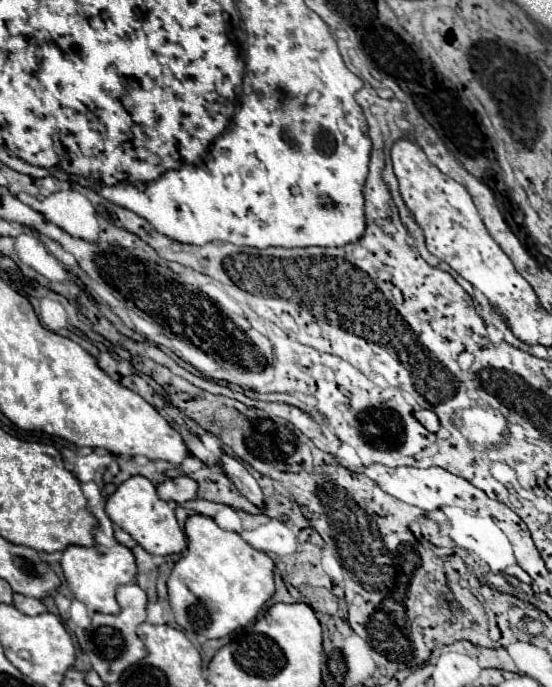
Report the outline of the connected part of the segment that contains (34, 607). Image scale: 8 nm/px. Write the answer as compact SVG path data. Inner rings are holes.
M15 594L13 606L15 606L17 610L21 610L23 614L31 614L31 616L37 616L37 614L47 612L47 606L45 606L41 600L31 598L31 596L23 596L23 594Z

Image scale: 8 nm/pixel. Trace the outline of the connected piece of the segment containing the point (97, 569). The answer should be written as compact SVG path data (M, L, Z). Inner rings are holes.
M123 544L107 546L67 546L63 550L61 568L67 580L69 590L77 600L81 600L89 612L119 614L119 604L115 600L115 590L121 584L131 584L135 580L135 556Z

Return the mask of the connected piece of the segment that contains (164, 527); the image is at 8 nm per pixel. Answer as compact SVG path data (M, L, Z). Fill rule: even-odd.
M137 474L121 482L117 490L107 498L105 510L119 528L127 530L151 554L161 554L161 556L179 554L187 546L187 538L181 532L177 518L175 518L175 508L171 506L171 502L159 498L157 486L145 476Z

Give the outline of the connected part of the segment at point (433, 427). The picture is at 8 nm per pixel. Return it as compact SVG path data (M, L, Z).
M421 408L421 410L415 410L413 416L429 430L429 432L437 432L439 430L439 418L433 410L427 410L427 408Z

